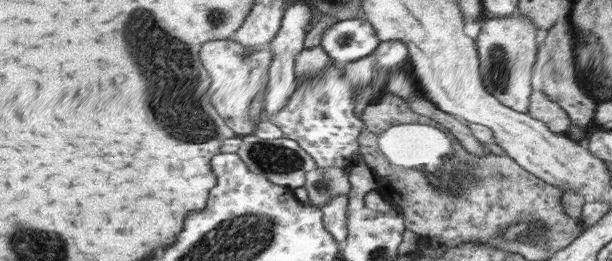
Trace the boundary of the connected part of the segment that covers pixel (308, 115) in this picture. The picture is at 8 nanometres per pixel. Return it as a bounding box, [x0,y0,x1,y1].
[266,65,362,169]

